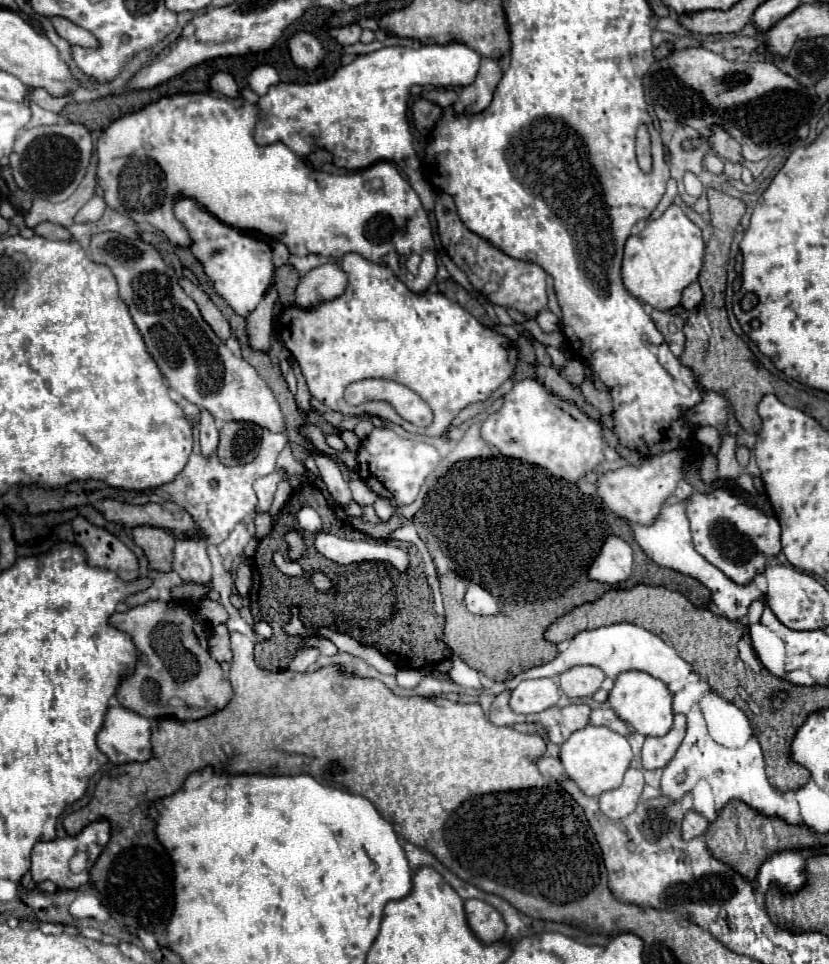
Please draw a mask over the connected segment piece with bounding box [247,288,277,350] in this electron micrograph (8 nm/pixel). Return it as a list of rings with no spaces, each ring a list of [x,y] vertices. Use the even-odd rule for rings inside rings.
[[[271,288],[267,292],[267,296],[259,302],[257,310],[253,310],[247,316],[247,334],[251,340],[257,340],[257,346],[251,346],[255,350],[267,350],[271,344],[271,310],[273,310],[273,302],[277,300],[277,290]]]

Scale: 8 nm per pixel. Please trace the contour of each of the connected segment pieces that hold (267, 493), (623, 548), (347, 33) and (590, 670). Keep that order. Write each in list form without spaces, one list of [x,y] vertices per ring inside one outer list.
[[[277,468],[273,474],[269,474],[265,478],[259,478],[255,482],[255,492],[257,492],[257,498],[259,498],[259,508],[261,510],[271,508],[271,500],[273,500],[273,494],[277,490],[277,484],[285,478],[287,478],[287,472],[283,468]]]
[[[609,536],[597,560],[589,568],[589,578],[605,584],[617,584],[631,576],[631,566],[633,566],[631,546],[617,536]]]
[[[349,24],[349,26],[343,26],[343,28],[328,28],[327,32],[331,38],[346,47],[359,42],[363,28],[359,24]]]
[[[573,666],[559,674],[559,688],[569,698],[585,698],[593,696],[603,682],[605,674],[595,666]]]

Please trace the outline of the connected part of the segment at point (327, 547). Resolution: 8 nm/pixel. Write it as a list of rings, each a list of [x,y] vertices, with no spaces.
[[[318,532],[314,544],[325,558],[337,564],[353,564],[353,562],[367,562],[367,560],[383,558],[383,544],[379,542],[345,540],[339,536]]]

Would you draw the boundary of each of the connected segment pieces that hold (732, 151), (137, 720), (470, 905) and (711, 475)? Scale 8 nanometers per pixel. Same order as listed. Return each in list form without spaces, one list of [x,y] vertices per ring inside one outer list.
[[[719,126],[713,128],[713,136],[707,140],[713,146],[715,154],[719,154],[721,158],[729,162],[741,162],[741,146],[737,146],[737,142],[729,138],[729,134],[725,134],[725,130],[721,130]]]
[[[111,706],[105,714],[105,724],[97,736],[99,750],[113,762],[147,762],[151,750],[151,724],[123,706]]]
[[[465,900],[465,912],[471,930],[485,944],[497,942],[505,934],[505,920],[501,914],[483,900]]]
[[[707,454],[703,458],[703,464],[701,464],[701,480],[705,484],[711,484],[717,480],[717,456],[715,454]]]

